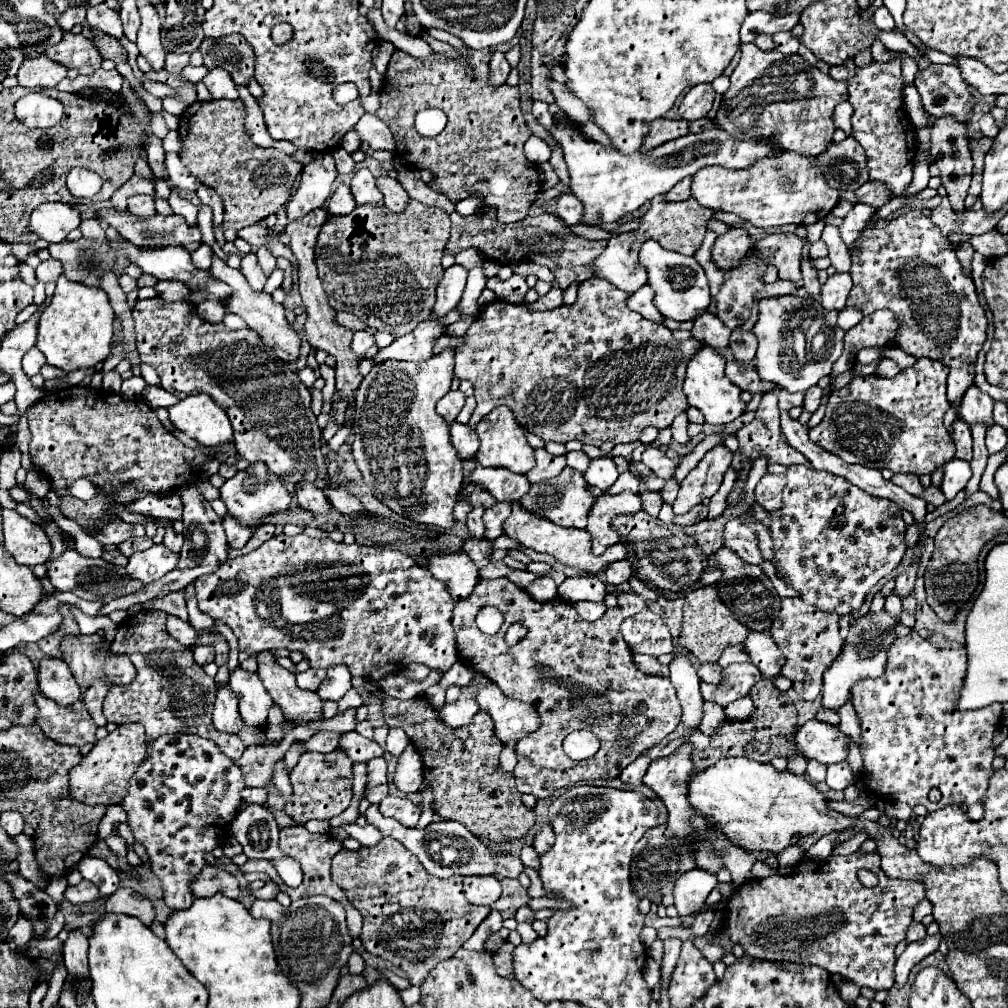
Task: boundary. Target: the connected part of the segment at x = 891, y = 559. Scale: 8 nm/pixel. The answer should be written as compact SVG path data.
M798 464L790 466L784 474L788 484L782 492L782 508L768 512L768 516L772 516L768 532L774 544L774 564L778 568L778 576L786 582L786 586L794 588L806 604L838 616L858 612L872 586L878 580L888 578L902 562L906 552L906 524L900 518L900 506L888 498L870 496L858 486L850 484L844 476L830 472L820 472Z

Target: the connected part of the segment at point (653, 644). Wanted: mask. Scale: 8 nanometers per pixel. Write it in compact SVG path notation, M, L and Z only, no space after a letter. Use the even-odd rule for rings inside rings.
M644 610L640 614L628 616L620 624L620 632L632 652L650 654L650 656L676 652L668 628L664 626L662 618L652 610Z

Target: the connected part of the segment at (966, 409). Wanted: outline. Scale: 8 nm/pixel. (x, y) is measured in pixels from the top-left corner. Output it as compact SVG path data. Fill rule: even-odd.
M974 384L964 394L958 412L960 412L960 418L964 418L968 424L974 424L974 422L986 422L988 426L994 424L994 420L992 420L992 398L984 392L980 392Z

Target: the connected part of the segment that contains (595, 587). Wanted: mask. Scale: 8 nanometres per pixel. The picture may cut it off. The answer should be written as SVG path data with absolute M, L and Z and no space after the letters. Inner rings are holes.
M574 576L574 578L566 578L558 586L558 596L564 598L564 600L568 600L568 602L578 602L578 600L602 602L606 594L608 594L606 586L596 576Z

